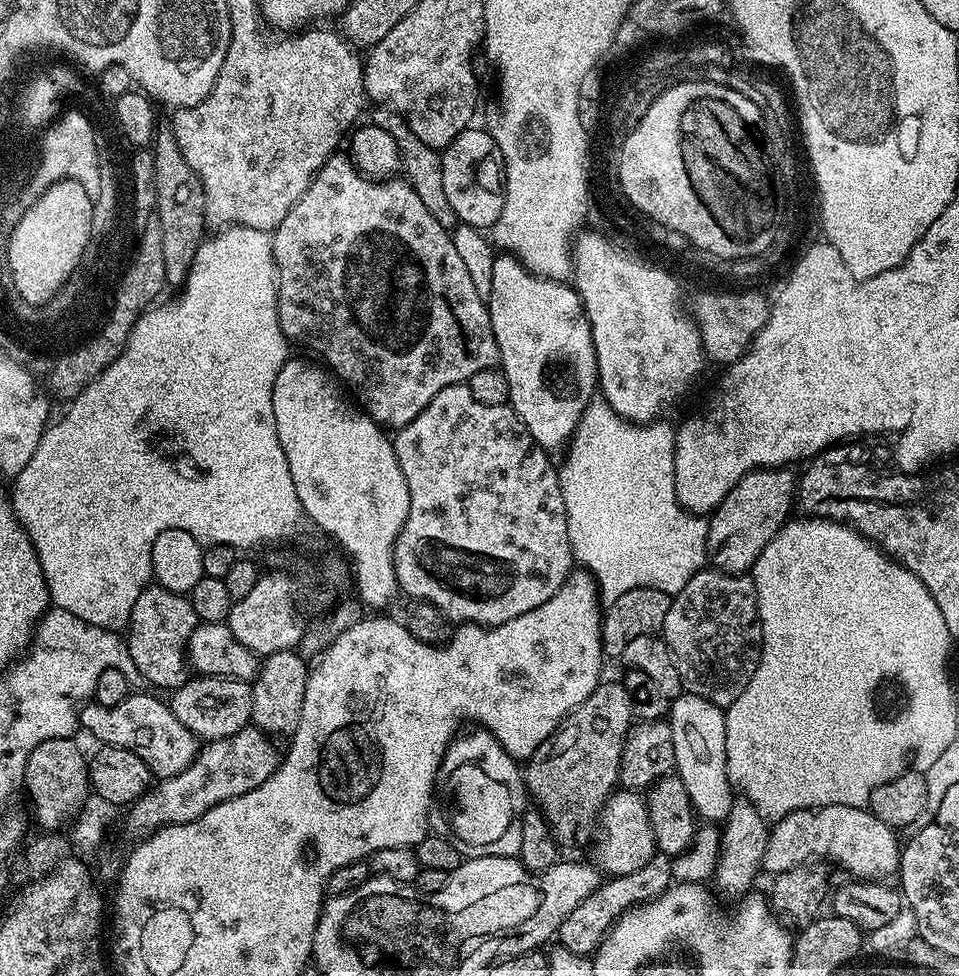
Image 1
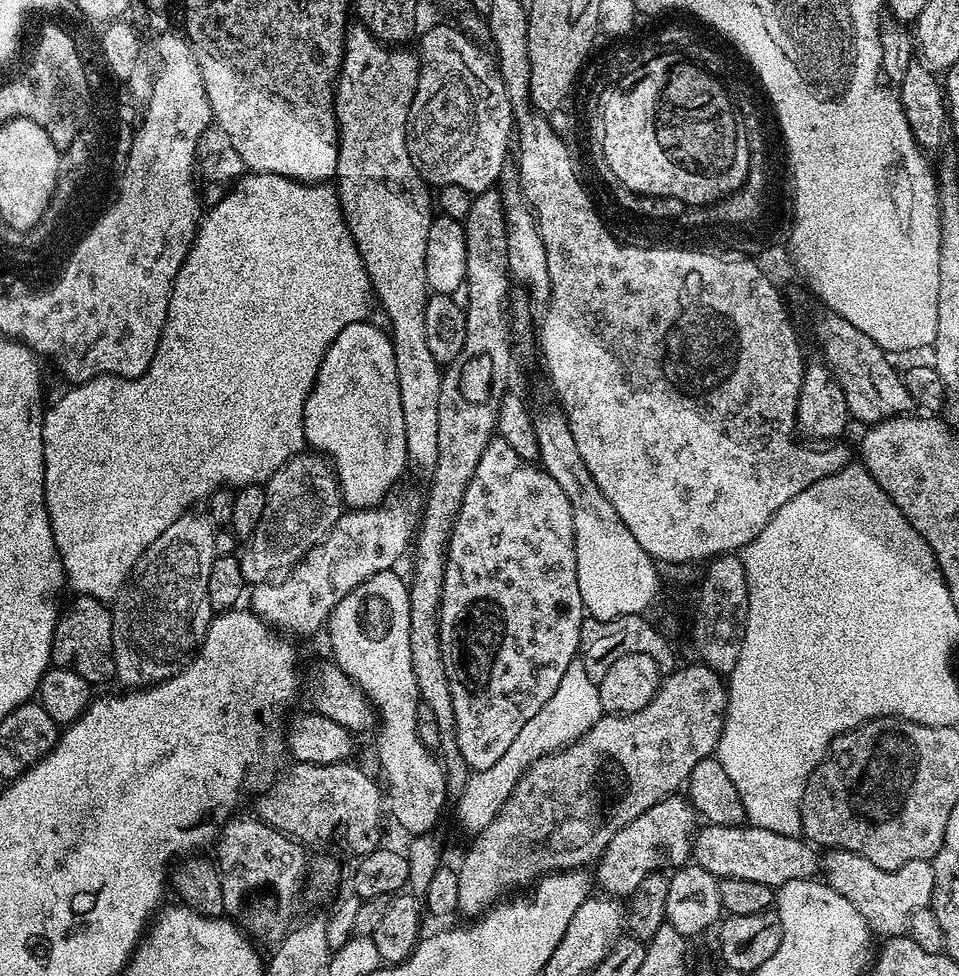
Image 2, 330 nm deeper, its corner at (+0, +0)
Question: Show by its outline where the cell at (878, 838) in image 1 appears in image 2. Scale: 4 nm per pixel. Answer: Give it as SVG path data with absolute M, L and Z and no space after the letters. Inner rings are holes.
M829 848L822 856L822 876L826 883L842 894L858 914L867 922L869 929L880 938L903 936L908 931L908 923L920 908L932 903L934 874L932 865L926 860L906 862L896 872L882 870L866 858L841 848ZM824 872L824 875L823 875Z

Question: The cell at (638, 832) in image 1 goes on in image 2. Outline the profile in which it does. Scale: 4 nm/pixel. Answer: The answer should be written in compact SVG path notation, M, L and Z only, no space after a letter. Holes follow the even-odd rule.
M705 823L703 827L701 832L699 829L695 833L690 852L699 868L720 880L756 882L777 890L786 882L793 882L795 879L811 880L817 875L817 849L803 839L779 836L755 826Z

